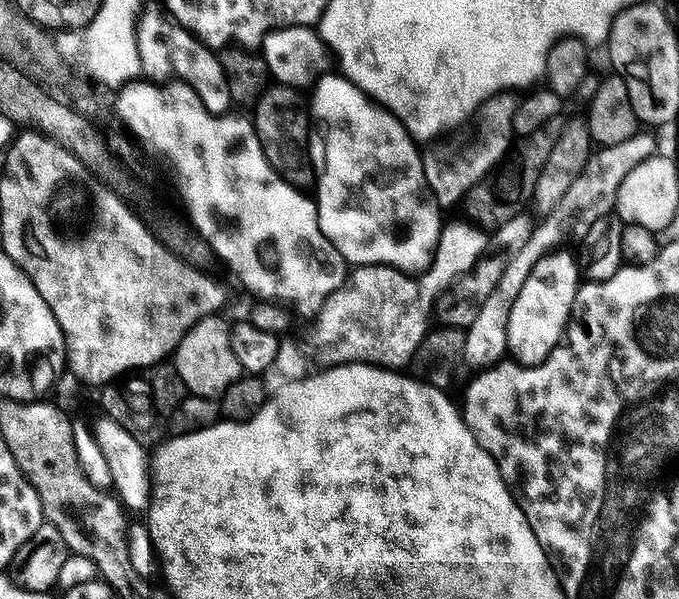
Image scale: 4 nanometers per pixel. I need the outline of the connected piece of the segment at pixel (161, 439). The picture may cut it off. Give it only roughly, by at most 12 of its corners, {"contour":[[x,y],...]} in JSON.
{"contour":[[175,363],[123,376],[108,405],[141,447],[167,444],[193,403]]}

